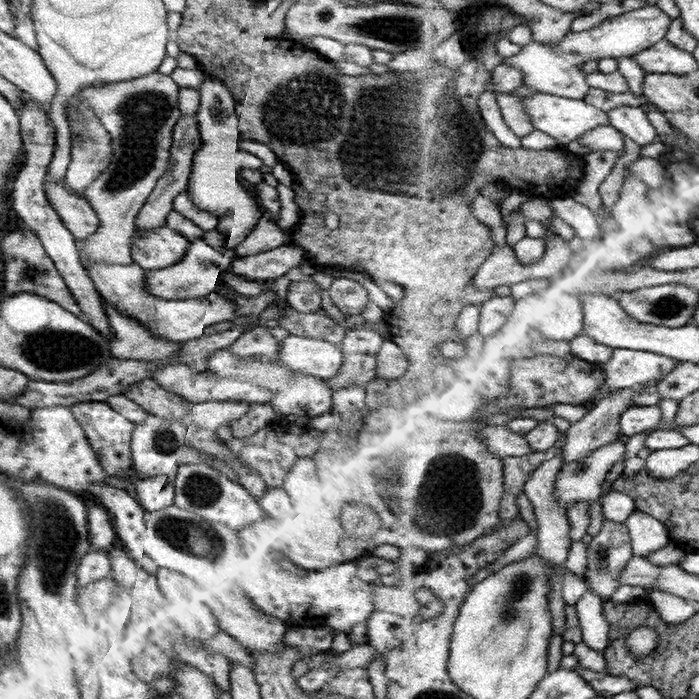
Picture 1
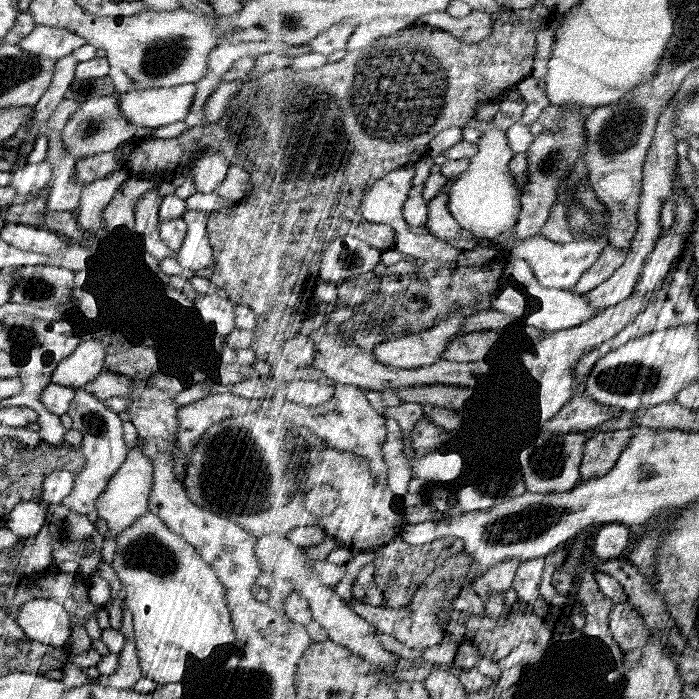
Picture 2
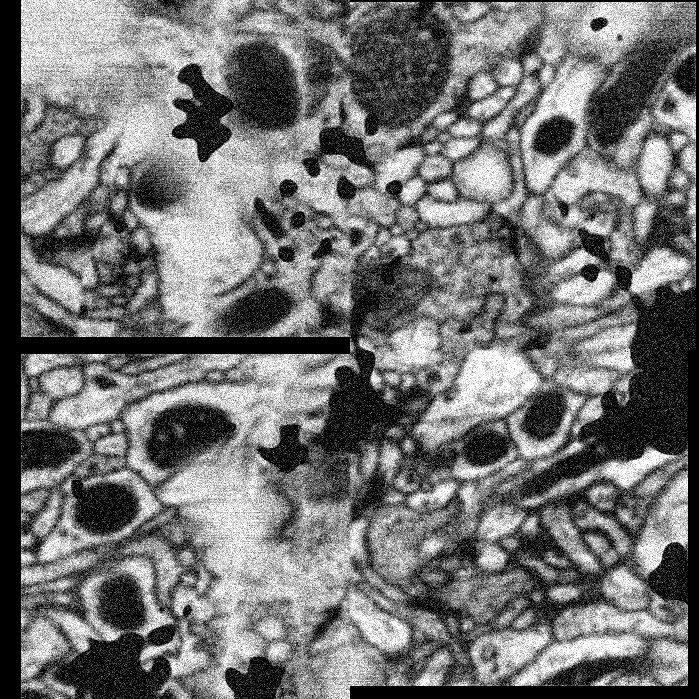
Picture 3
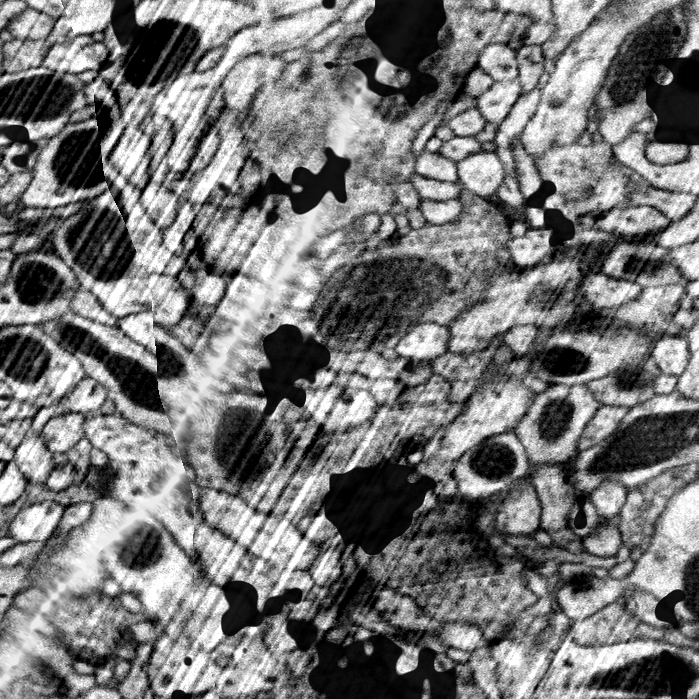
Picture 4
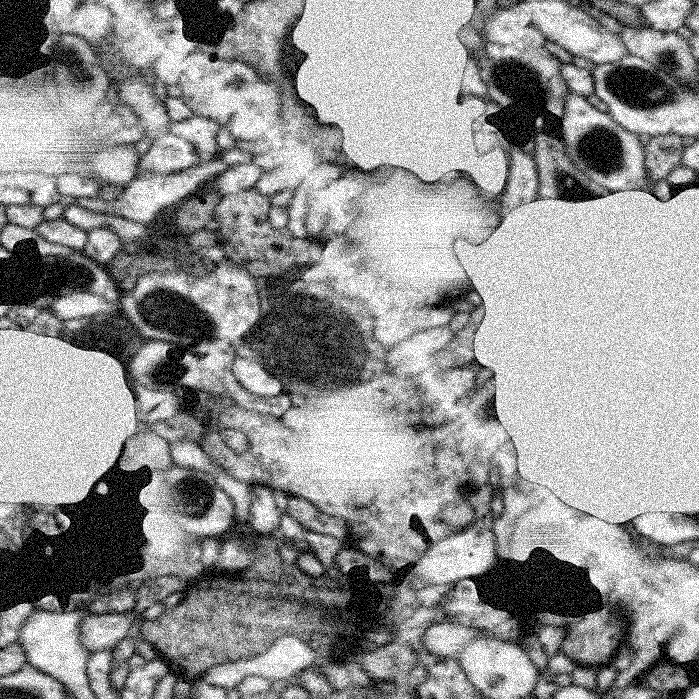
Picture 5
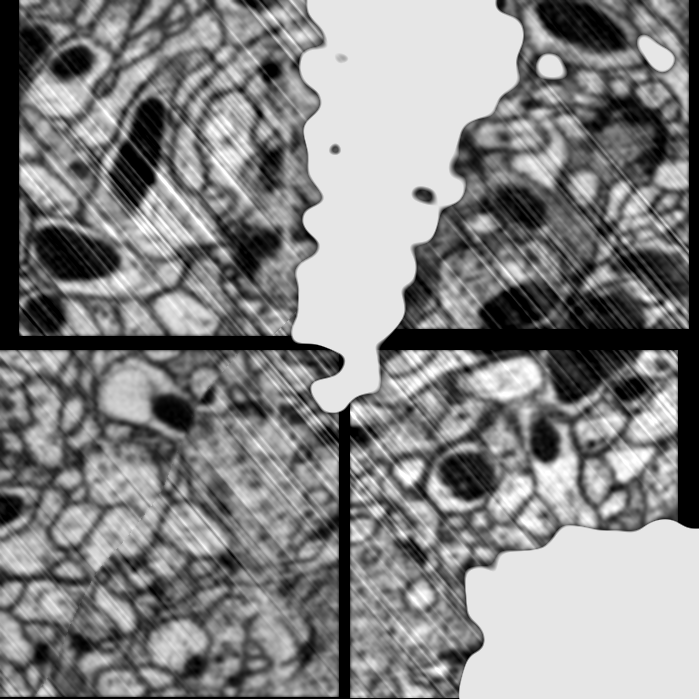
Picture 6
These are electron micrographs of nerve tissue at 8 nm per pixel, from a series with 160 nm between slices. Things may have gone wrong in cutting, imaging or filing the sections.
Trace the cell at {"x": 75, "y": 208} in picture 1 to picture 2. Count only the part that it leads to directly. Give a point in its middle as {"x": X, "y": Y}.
{"x": 611, "y": 260}

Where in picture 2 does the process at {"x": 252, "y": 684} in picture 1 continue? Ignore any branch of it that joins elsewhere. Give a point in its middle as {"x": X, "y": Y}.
{"x": 446, "y": 688}

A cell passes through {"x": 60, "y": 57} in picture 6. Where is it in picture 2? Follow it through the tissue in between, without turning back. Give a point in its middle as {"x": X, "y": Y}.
{"x": 9, "y": 78}

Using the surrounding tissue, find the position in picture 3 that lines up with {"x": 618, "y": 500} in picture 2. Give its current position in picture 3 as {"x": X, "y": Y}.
{"x": 611, "y": 462}

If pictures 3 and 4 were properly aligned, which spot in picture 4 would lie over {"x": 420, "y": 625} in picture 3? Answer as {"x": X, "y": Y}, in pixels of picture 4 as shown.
{"x": 430, "y": 636}

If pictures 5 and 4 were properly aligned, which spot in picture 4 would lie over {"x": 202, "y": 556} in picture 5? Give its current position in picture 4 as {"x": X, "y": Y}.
{"x": 478, "y": 521}

